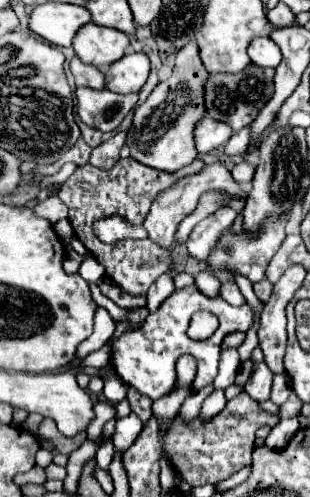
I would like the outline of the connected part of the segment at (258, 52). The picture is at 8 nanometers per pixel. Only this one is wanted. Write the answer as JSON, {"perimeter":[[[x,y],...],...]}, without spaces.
{"perimeter":[[[270,37],[252,39],[252,43],[248,47],[248,55],[250,55],[252,63],[256,63],[260,67],[276,67],[282,59],[278,45]]]}

